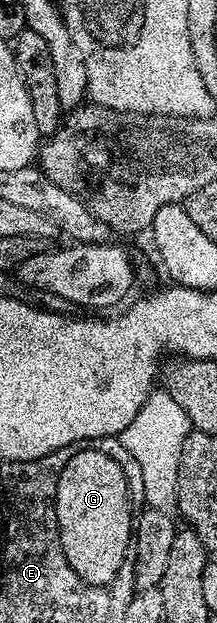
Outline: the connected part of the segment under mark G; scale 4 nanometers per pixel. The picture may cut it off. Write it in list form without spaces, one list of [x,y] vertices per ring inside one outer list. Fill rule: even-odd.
[[[76,442],[74,454],[54,472],[54,490],[50,496],[52,516],[54,516],[54,532],[60,540],[60,554],[66,562],[66,568],[76,576],[76,580],[86,588],[96,586],[112,586],[115,574],[134,574],[134,543],[136,542],[136,526],[144,505],[136,502],[130,476],[124,464],[108,452],[108,448],[94,448],[80,445]]]

